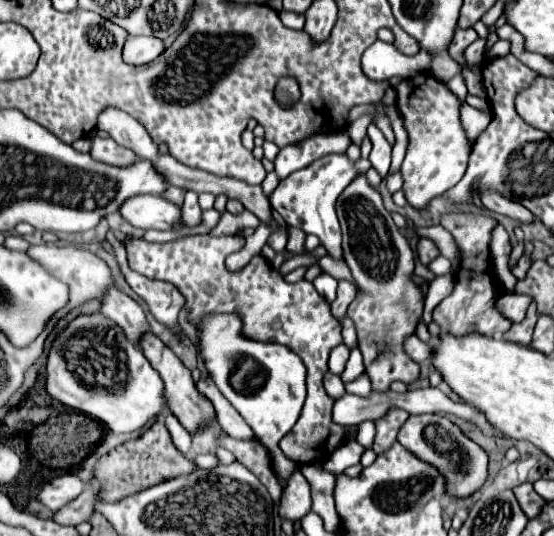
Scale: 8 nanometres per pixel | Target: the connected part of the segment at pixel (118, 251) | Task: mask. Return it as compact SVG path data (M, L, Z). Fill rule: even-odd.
M107 236L107 242L115 248L115 258L119 262L119 268L125 276L125 280L129 282L129 286L133 288L135 294L139 294L151 314L163 322L165 326L171 326L171 328L177 328L177 314L179 310L185 306L185 296L179 292L177 286L169 284L169 282L159 282L159 280L151 280L151 278L145 278L137 272L133 272L129 266L127 266L127 260L125 260L125 248L119 244L119 240L115 236Z

